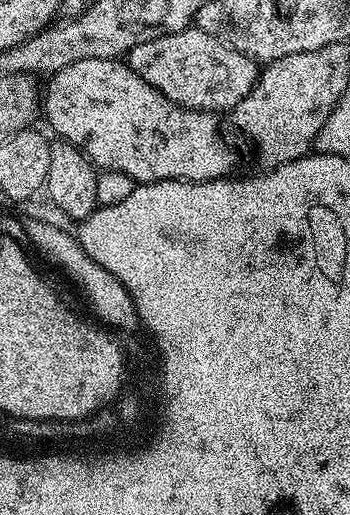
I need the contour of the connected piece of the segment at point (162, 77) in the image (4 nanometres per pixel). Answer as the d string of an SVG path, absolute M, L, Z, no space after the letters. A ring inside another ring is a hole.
M188 28L181 32L164 34L159 38L149 40L145 44L137 44L125 56L125 61L141 80L145 80L157 92L161 92L171 102L176 102L179 106L184 106L186 110L206 110L208 112L230 112L249 92L255 87L261 73L260 63L254 58L245 56L209 36L209 32L198 28Z

